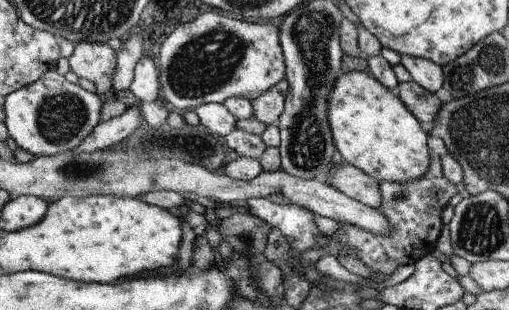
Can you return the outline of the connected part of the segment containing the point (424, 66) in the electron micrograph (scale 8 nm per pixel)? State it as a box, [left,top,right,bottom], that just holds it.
[400,55,444,93]

